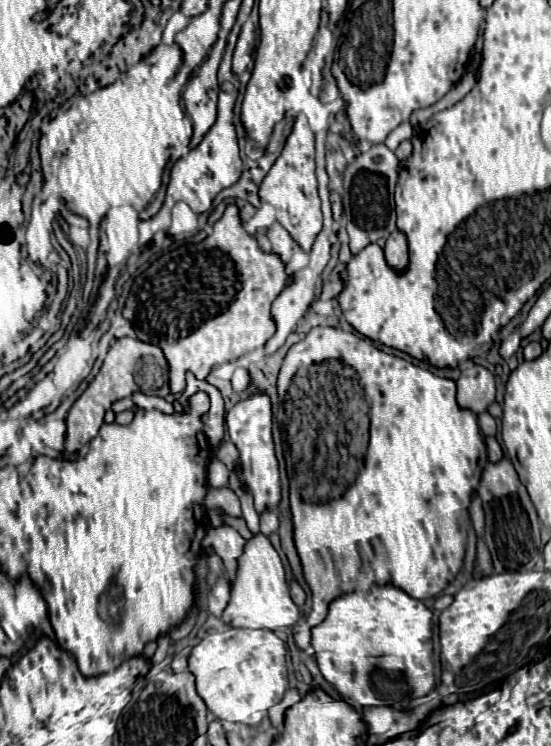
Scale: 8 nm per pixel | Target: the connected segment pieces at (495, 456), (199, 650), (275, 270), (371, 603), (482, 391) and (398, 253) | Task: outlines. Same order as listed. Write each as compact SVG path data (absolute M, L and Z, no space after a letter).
M486 437L486 450L490 462L498 462L503 457L503 450L495 437Z
M226 628L222 632L206 636L196 644L188 658L188 670L196 676L196 690L206 702L208 710L218 720L242 722L248 726L258 726L268 710L278 704L288 688L286 670L286 644L272 630L248 630L248 628Z
M228 204L210 236L198 244L174 244L134 278L122 316L134 326L138 340L162 348L170 366L170 392L180 394L186 388L186 370L198 380L204 380L214 366L262 348L274 336L276 324L270 316L270 306L288 282L290 276L284 272L282 260L276 254L264 254L260 250L258 242L242 228L238 208Z
M372 586L368 592L350 592L338 596L328 610L322 624L312 628L312 646L316 650L316 662L322 676L336 686L340 696L350 698L354 706L394 706L404 708L410 700L426 696L434 690L434 666L432 666L432 612L424 602L408 596L396 586Z
M480 364L462 366L462 374L458 378L458 406L480 414L494 402L494 376Z
M394 230L384 246L384 254L386 254L386 262L396 268L396 270L404 270L408 266L408 242L406 242L406 234L402 234L400 230Z

